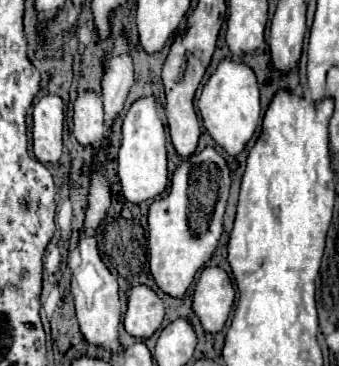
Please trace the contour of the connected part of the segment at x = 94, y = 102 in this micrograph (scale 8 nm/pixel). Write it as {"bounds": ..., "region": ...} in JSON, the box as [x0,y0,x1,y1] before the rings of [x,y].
{"bounds":[74,92,106,148],"region":[[[94,92],[80,94],[74,104],[74,136],[76,140],[90,148],[98,146],[106,134],[102,98]]]}

